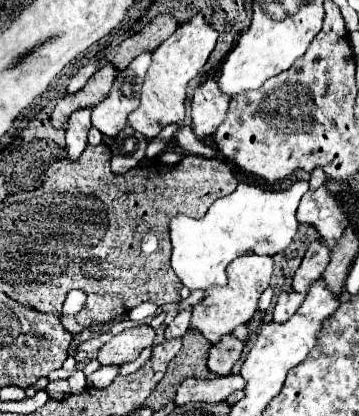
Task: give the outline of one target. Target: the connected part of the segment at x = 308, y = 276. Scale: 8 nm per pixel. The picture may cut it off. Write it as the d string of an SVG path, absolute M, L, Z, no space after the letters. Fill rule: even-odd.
M313 240L303 256L301 266L293 278L293 290L307 292L309 286L323 278L323 270L329 264L329 248L323 246L319 240Z

